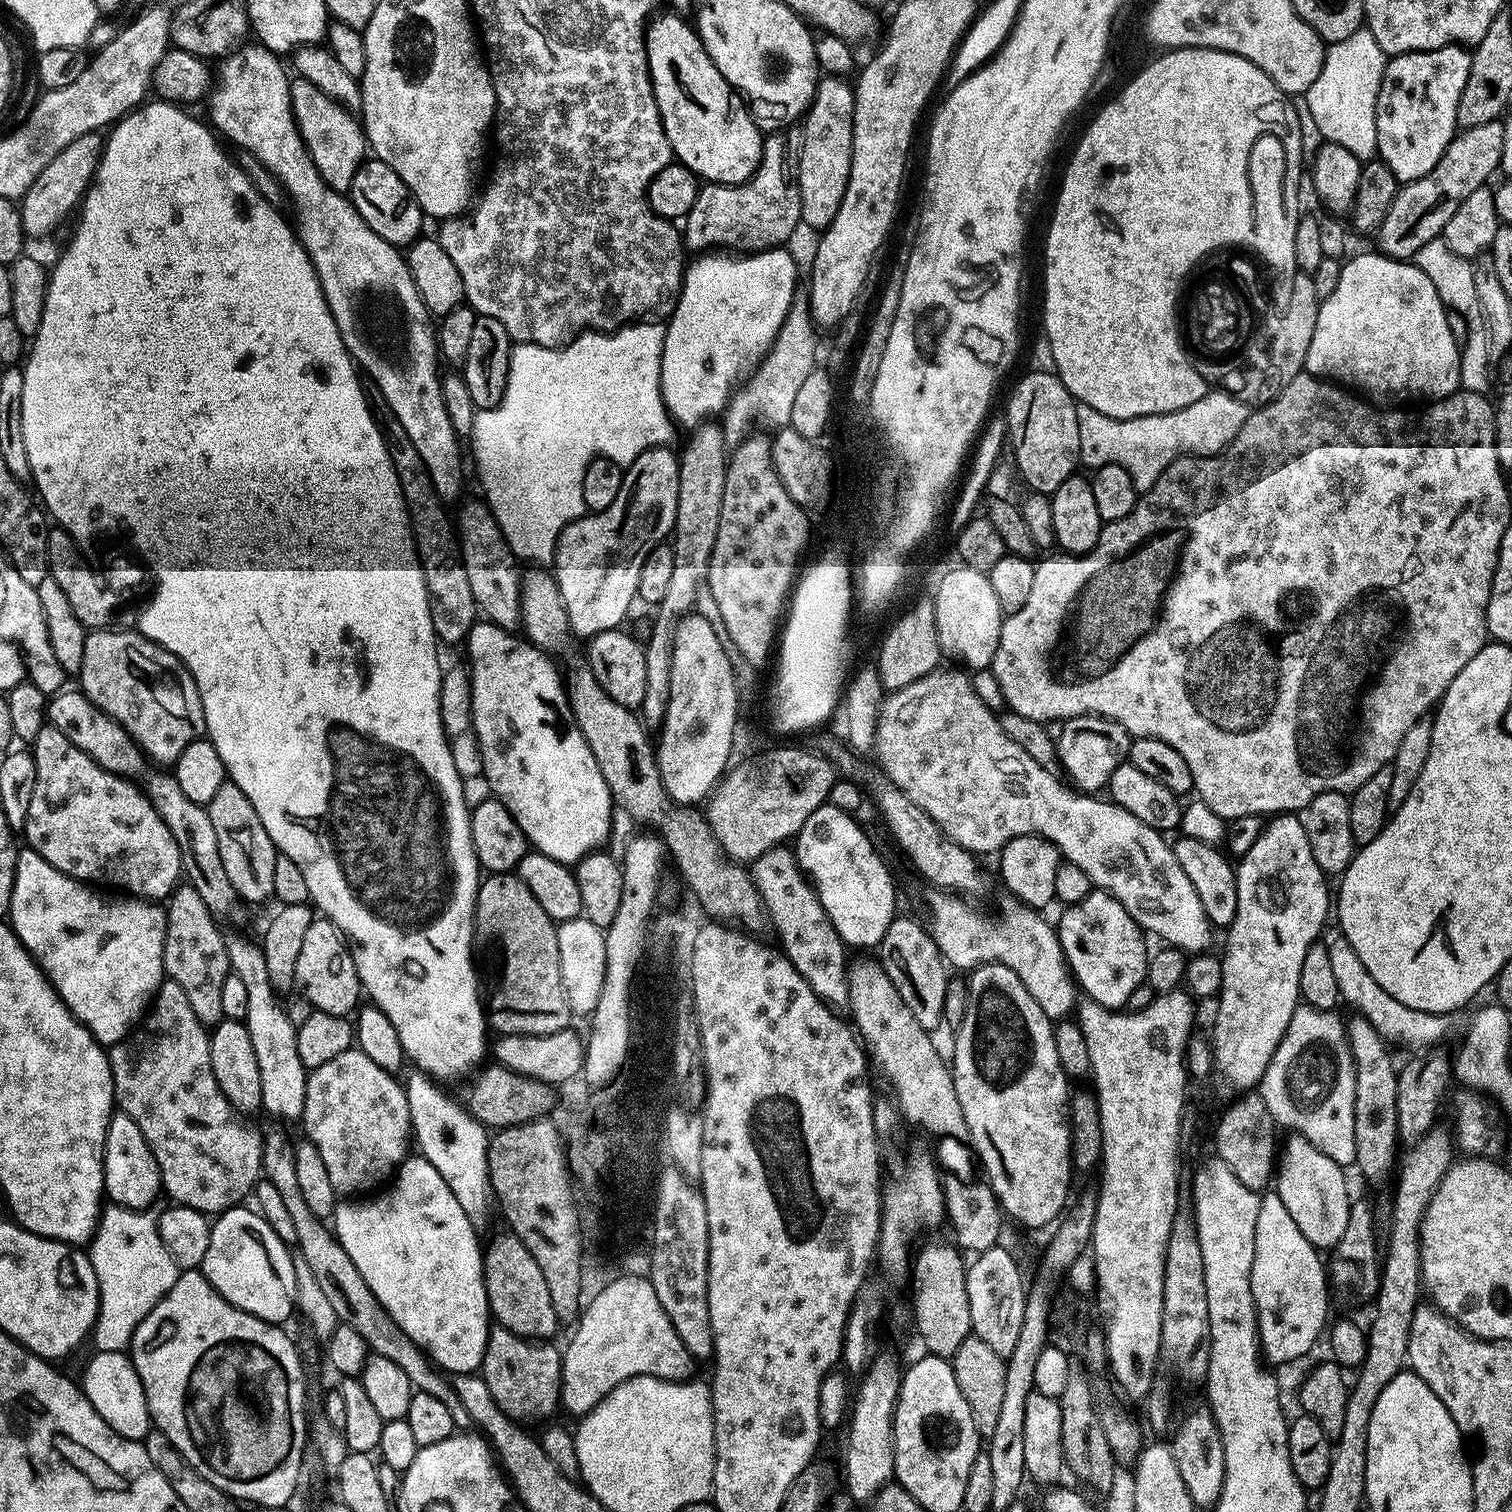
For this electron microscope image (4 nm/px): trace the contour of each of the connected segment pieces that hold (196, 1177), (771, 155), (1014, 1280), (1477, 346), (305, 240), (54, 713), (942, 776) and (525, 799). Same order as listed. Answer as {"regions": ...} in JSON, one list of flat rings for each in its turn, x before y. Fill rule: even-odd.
{"regions":[[[164,979,160,983,160,989,152,998,152,1003,147,1012,144,1013,138,1027,129,1032,123,1040,111,1045,107,1049,108,1061,110,1062,110,1070,112,1071,112,1081,114,1082,114,1094,116,1095,116,1104,119,1111,125,1112,130,1118,134,1118,134,1122,138,1125,138,1130,142,1130,142,1138,146,1138,146,1142,150,1146,150,1150,154,1154,154,1158,158,1162,158,1170,160,1171,160,1186,163,1195,169,1196,173,1205,182,1207,192,1207,198,1212,205,1214,219,1214,225,1212,227,1208,235,1208,243,1205,244,1200,253,1195,256,1187,256,1181,261,1179,262,1165,264,1162,264,1142,261,1133,256,1133,248,1124,243,1124,241,1113,230,1106,230,1102,226,1098,226,1094,222,1094,222,1090,218,1086,218,1082,214,1078,214,1070,210,1066,210,1042,208,1037,209,1029,202,1022,198,1022,198,1014,194,1014,194,1009,190,1007,190,1002,186,998,186,993,182,991,182,986,178,986,178,982]],[[793,126,771,133,764,141,762,158,758,170,744,184,710,184,701,187,694,206,689,210,682,224,682,239,693,253,705,250,735,250,740,254,763,252,766,248,787,245,792,231,801,227,800,187,798,186,798,158,800,157,799,127]],[[999,1246,979,1253,976,1260,967,1265,966,1294,970,1298,970,1322,972,1335,982,1338,994,1349,994,1354,1007,1357,1014,1354,1018,1333,1022,1330,1022,1318,1026,1314,1026,1283,1013,1253]],[[1437,238,1426,242,1422,250,1418,250,1414,257,1414,263,1430,282,1434,282,1434,290,1438,290,1438,298,1444,303,1448,312,1457,312,1462,314,1467,321,1467,338,1460,351,1459,376,1461,389,1466,392,1487,395,1492,382,1490,371,1492,365,1488,356,1487,328,1482,316,1482,309,1478,304,1478,295,1474,286,1474,268,1473,261,1467,256,1454,254,1450,246,1442,238]],[[256,42,245,43,223,57,219,61,220,72,218,68,207,101,208,112,212,115,211,127,221,137,229,136,234,143,240,144,236,146,243,151,254,154,258,162,262,162,262,166,266,166,266,170,278,178,290,204,292,200,292,208,296,211,294,231,312,259,328,309,334,314,334,322,342,334,346,350,358,365,359,371,365,377,368,375,372,379,369,381,382,390,394,418,398,418,398,422,402,422,402,430,410,434,410,442,414,442,414,447,418,449,430,474,430,482,434,482,434,490,440,495,441,501,459,501,460,491,464,488,464,460,460,457,462,440,456,434,450,416,446,414,446,402,440,390,442,371,436,365,438,345,433,317,422,302,422,294,410,274,405,253,397,245,386,242,386,238,370,230,351,199,345,193,326,186,322,174,318,174,296,125,292,99,288,93,290,76,284,73,280,60,277,53,260,47]],[[68,686,47,697,46,724,64,734,98,766,113,772,115,776,137,778,150,767,144,751,134,742,132,735,114,718,110,718,98,706,94,706,75,687]],[[943,668,918,678,918,682,910,682,910,686,902,686,889,691,884,697,884,705,880,707,880,717,876,723,874,753,876,752,877,758,880,759,881,765,879,764,879,767,890,778,890,782,894,782,894,786,898,786,898,790,902,790,902,794,906,794,918,806,922,806,922,810,926,810,926,814,930,814,930,818,934,818,934,822,938,822,940,829,951,840,958,842,958,846,962,846,968,852,973,854,992,852,992,854,996,854,1006,842,1010,842,1016,836,1046,838,1060,851,1061,857,1067,863,1079,866,1081,870,1086,870,1086,874,1090,874,1093,885,1099,891,1108,892,1118,902,1122,902,1122,906,1130,914,1130,918,1134,918,1136,925,1143,928,1145,933,1152,935,1153,932,1160,939,1160,942,1179,948,1185,954,1209,951,1212,948,1212,935,1214,935,1212,923,1206,918,1206,910,1202,910,1202,902,1198,902,1198,890,1194,890,1194,886,1190,886,1190,878,1186,878,1182,866,1178,866,1172,853,1171,843,1156,829,1146,826,1141,820,1134,818,1134,814,1130,814,1130,810,1122,810,1122,806,1112,803,1111,799,1096,800,1100,798,1092,794,1077,794,1063,779,1061,779,1062,781,1055,780,1057,777,1053,773,1038,766,1038,762,1034,762,1034,758,1030,758,1030,754,1026,754,1026,750,1022,750,1022,746,1018,746,1018,742,1014,742,1014,738,1010,738,1006,734,1006,730,1002,730,1000,716,993,709,988,708,986,702,982,702,982,698,978,698,972,685,971,675,964,670,955,672,952,668]],[[477,622,473,624,466,637,468,644,468,656,472,659,470,663,470,675,472,677,472,726,476,740,480,743,480,761,484,767,483,779,488,779,488,784,492,787,491,795,497,800,501,800,510,810,514,822,522,830,522,834,528,839,529,845,535,851,548,855,556,859,559,863,567,866,575,866,583,856,589,856,591,852,603,849,608,840,608,835,612,832,612,812,614,805,612,795,606,786,606,778,602,778,602,770,598,770,598,762,594,762,594,754,590,754,590,746,586,738,582,738,582,730,572,720,572,711,568,705,568,695,564,692,564,678,557,661,544,653,540,648,529,644,527,639,513,634,509,629,499,628,497,624,491,622]]]}

